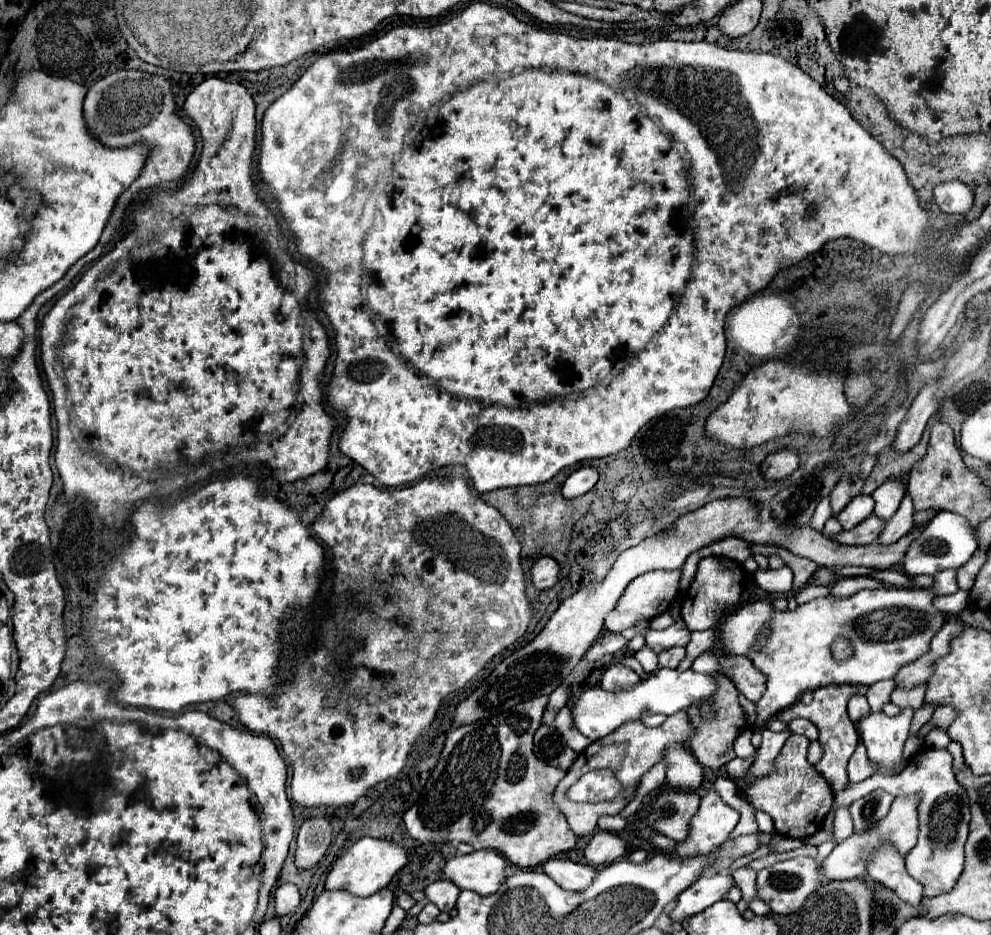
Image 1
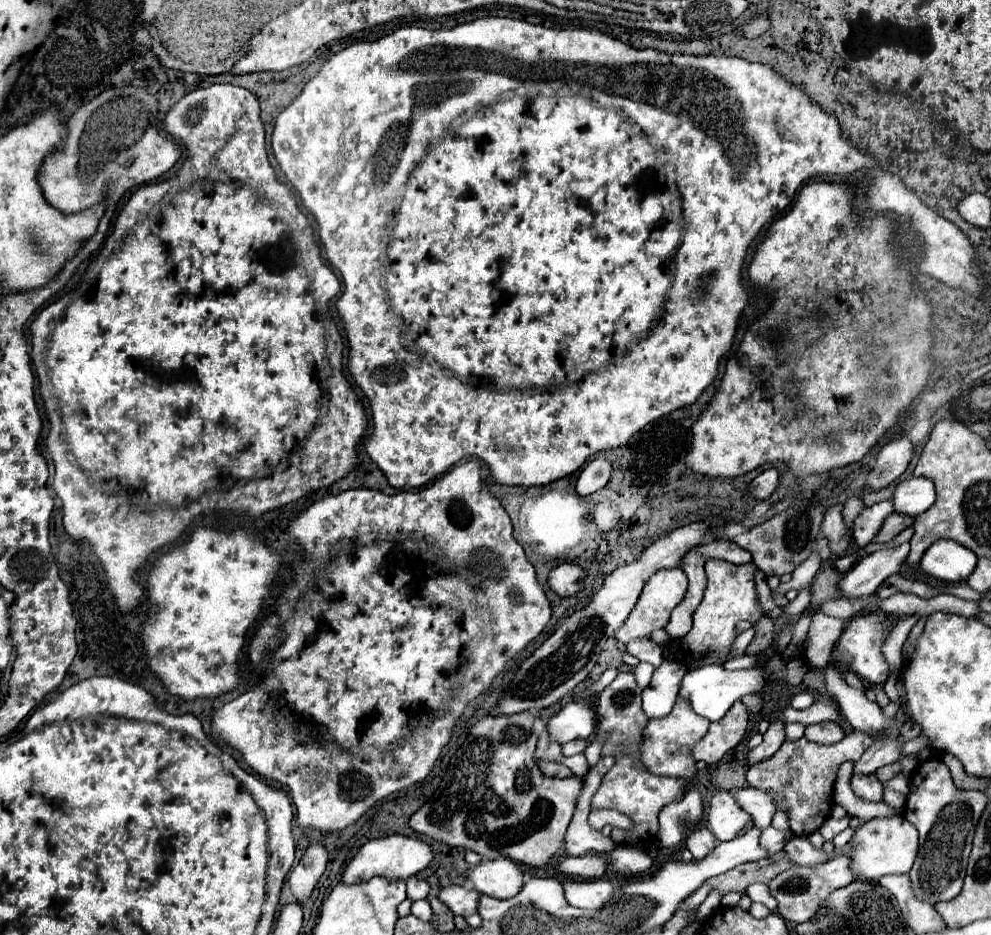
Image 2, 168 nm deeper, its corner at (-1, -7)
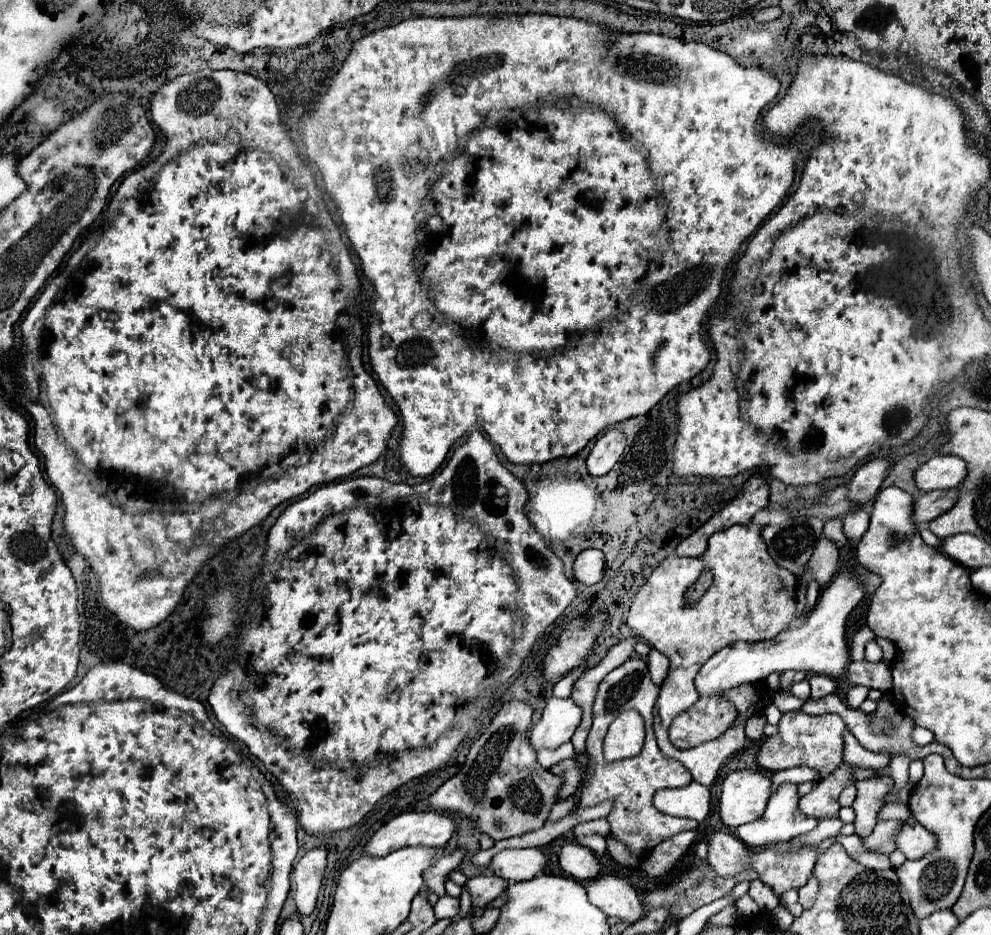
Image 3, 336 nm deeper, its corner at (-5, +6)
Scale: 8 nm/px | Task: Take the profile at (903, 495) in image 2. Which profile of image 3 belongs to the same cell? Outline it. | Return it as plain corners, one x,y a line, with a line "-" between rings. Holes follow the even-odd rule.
934,456
916,470
916,484
920,490
948,490
964,482
968,474
966,464
958,456

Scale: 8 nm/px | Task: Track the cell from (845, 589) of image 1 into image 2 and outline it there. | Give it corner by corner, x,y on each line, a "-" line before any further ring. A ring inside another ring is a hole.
822,611
814,613
808,637
804,641
804,655
812,667
824,669
830,663
832,643
840,637
842,629
844,629
842,619
826,617

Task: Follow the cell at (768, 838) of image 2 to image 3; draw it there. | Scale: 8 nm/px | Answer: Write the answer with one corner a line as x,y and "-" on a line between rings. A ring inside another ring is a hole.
842,764
836,772
832,772
830,776
822,778
812,792
808,792
806,796
800,798
800,810
808,816
814,818
832,818
838,816
840,804
838,804
838,796
842,792
842,788
852,782
852,768
850,764

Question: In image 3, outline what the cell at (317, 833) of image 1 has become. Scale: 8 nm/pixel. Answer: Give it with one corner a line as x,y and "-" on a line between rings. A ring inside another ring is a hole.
324,848
306,852
294,866
294,872
292,872
292,878
296,882
294,900
296,900
300,916
308,916
314,912
318,892
322,886
322,878
324,878
324,870
326,870
326,850

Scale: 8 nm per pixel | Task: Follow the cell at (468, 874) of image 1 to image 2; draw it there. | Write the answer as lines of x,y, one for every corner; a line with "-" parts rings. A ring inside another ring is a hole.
512,859
480,861
466,871
466,883
482,895
496,899
510,899
522,887
522,869

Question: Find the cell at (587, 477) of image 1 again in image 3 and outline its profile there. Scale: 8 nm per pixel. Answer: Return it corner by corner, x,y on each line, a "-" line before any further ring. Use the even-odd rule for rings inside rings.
608,430
602,438
596,440
590,456
588,456
588,472
592,476
604,476
612,470
626,448
626,434
622,430

